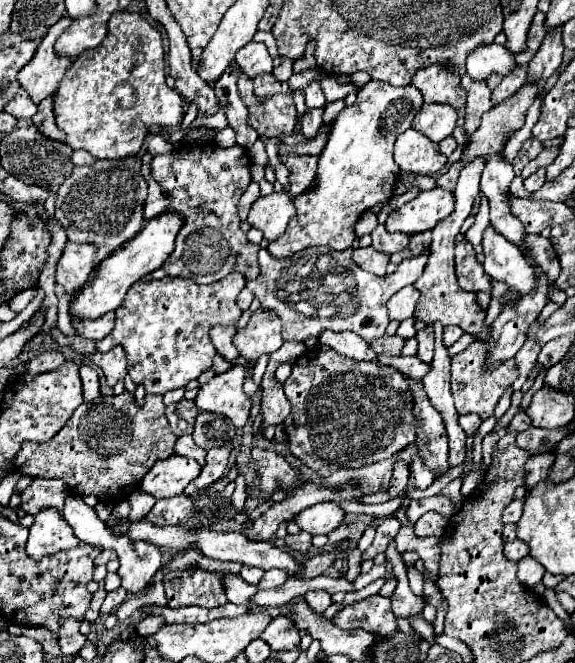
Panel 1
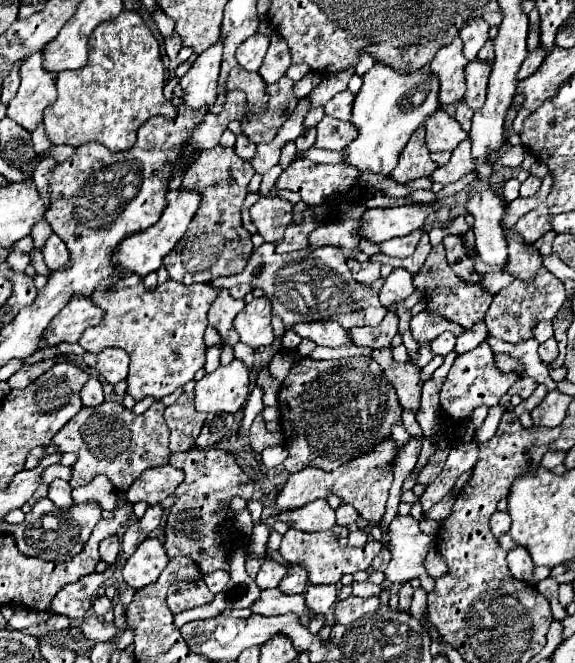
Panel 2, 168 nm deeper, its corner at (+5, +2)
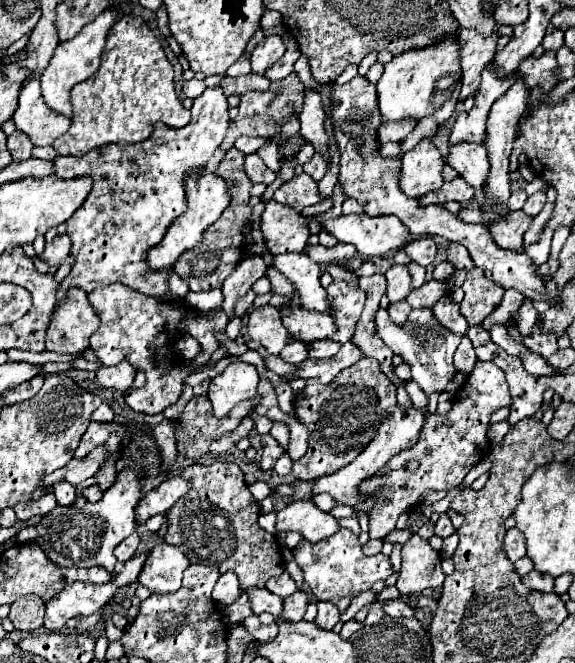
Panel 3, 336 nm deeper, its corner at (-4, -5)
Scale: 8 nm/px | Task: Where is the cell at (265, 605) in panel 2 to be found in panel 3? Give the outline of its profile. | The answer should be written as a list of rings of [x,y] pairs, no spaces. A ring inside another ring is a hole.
[[[250,589],[248,595],[250,595],[250,603],[252,603],[252,609],[254,609],[256,615],[270,613],[270,615],[280,619],[280,615],[282,615],[282,599],[278,595],[268,593],[266,589]]]

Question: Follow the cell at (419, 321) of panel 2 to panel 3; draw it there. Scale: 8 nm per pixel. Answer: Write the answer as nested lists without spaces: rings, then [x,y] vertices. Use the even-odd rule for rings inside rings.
[[[444,295],[444,299],[440,299],[440,301],[432,307],[432,313],[436,315],[436,321],[438,321],[444,329],[450,329],[450,331],[456,333],[456,335],[464,335],[464,333],[466,333],[468,323],[464,321],[458,305],[452,303],[452,299],[450,299],[448,295]]]

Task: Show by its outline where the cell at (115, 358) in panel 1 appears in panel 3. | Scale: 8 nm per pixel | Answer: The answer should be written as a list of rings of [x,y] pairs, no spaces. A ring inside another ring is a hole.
[[[124,361],[124,363],[118,363],[114,367],[106,367],[102,365],[98,371],[96,371],[96,381],[106,387],[106,389],[114,389],[114,391],[126,391],[130,389],[132,381],[134,381],[134,367]]]

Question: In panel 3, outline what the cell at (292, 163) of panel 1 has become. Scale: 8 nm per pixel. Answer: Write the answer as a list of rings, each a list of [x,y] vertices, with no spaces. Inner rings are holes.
[[[296,175],[290,181],[286,181],[276,193],[274,201],[294,207],[296,211],[302,211],[308,205],[316,205],[322,201],[322,195],[318,191],[318,183],[308,175]]]

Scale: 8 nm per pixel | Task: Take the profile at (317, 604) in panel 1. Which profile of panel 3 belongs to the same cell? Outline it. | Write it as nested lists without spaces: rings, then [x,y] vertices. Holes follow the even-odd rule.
[[[318,601],[318,615],[316,615],[314,623],[322,629],[332,629],[338,621],[340,621],[338,607],[334,603],[328,603],[328,601]]]

